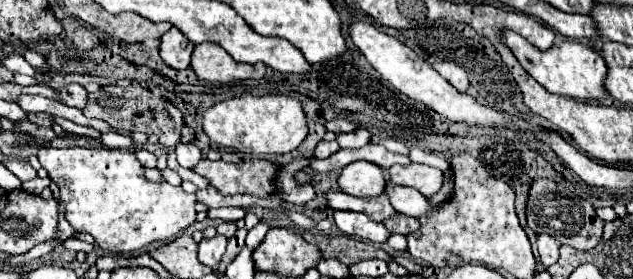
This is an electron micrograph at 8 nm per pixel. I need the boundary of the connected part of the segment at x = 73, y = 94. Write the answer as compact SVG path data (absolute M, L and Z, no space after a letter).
M71 83L71 85L65 85L61 89L61 97L65 97L65 105L71 105L71 107L77 107L77 109L83 109L85 103L87 103L87 89L79 83Z

